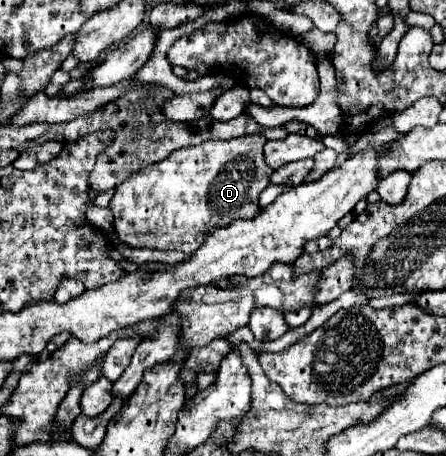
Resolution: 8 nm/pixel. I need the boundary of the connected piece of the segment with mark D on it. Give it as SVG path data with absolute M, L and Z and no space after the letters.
M243 135L233 141L205 141L201 145L179 149L171 153L165 161L157 165L147 165L141 173L133 173L129 181L121 183L115 189L111 209L115 215L115 231L121 241L131 247L147 247L147 249L161 249L161 251L185 251L193 253L205 241L207 233L213 229L229 225L235 219L253 219L261 213L257 203L259 193L269 187L269 177L273 169L265 165L263 157L263 135Z

